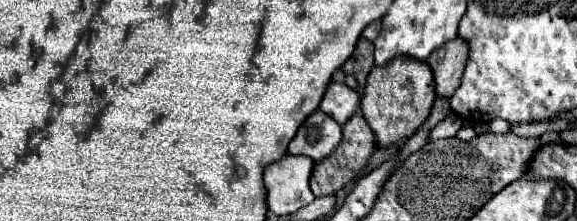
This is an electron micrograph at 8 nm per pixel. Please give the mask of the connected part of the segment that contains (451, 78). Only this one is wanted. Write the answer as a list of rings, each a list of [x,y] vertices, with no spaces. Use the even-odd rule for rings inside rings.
[[[457,37],[439,47],[437,51],[433,51],[433,55],[427,59],[435,75],[435,87],[439,97],[451,97],[453,91],[459,87],[467,57],[469,57],[469,43]]]

